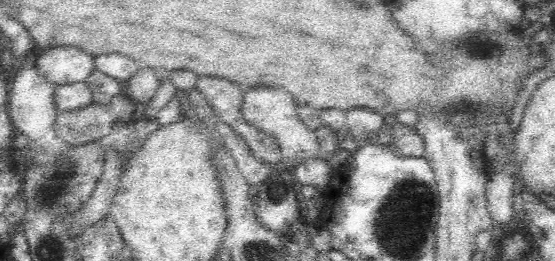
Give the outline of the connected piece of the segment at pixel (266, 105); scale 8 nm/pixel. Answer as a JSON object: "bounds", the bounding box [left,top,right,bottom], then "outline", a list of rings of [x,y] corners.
{"bounds":[240,86,322,166],"outline":[[[270,86],[247,88],[242,94],[240,113],[246,123],[263,130],[268,135],[271,134],[276,139],[278,146],[282,148],[283,158],[290,162],[290,166],[298,166],[312,158],[322,159],[320,143],[314,131],[308,129],[300,120],[296,101],[286,89]]]}

